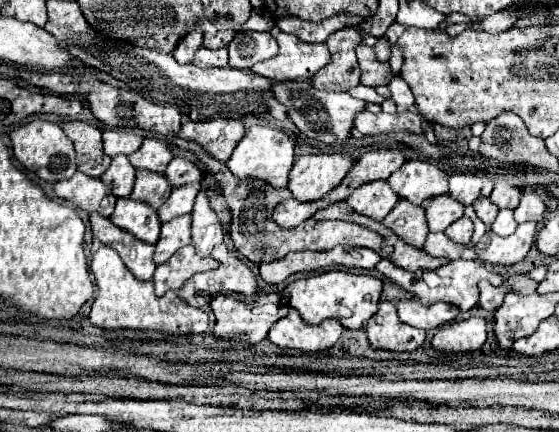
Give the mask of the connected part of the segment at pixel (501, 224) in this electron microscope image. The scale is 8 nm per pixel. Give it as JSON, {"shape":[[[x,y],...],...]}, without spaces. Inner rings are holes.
{"shape":[[[499,210],[491,230],[499,236],[509,236],[509,234],[515,232],[515,228],[517,228],[517,222],[513,218],[513,210]]]}

